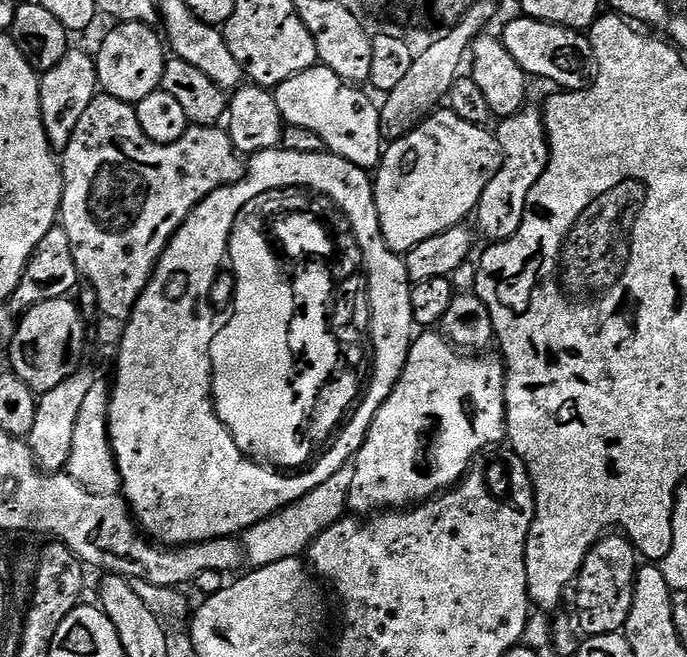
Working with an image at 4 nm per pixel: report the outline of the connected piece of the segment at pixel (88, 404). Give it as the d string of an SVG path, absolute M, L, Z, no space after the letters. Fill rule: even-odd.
M97 378L90 394L82 401L82 411L78 413L78 423L74 425L74 442L70 445L70 458L68 459L67 474L78 482L90 494L110 494L119 496L122 492L120 471L116 465L116 455L110 442L108 433L108 398L109 385Z

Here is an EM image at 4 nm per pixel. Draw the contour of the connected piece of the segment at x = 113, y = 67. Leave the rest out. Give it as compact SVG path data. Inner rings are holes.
M117 23L113 28L116 29L105 34L100 49L95 49L94 52L100 88L103 95L113 96L122 102L135 106L151 92L160 88L166 48L161 37L159 35L156 37L152 33L155 31L149 25Z

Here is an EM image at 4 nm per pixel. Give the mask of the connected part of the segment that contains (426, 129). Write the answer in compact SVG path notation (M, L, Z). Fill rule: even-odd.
M436 110L412 132L400 140L392 140L383 149L380 163L374 172L378 222L382 222L382 238L397 254L407 254L426 238L434 238L446 230L463 225L476 211L482 190L500 168L500 147L487 127L464 122L451 110Z

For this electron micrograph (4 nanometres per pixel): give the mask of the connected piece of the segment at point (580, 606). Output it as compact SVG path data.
M623 534L605 536L586 554L580 575L574 581L574 593L576 592L576 612L580 615L580 624L588 636L605 636L623 629L634 602L637 567L636 548Z

